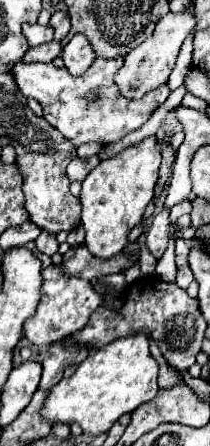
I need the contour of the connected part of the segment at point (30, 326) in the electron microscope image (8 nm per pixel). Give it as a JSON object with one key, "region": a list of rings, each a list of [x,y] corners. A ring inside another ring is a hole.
{"region":[[[51,265],[49,269],[43,271],[41,301],[37,305],[35,317],[29,317],[25,321],[23,333],[33,345],[51,345],[51,343],[83,329],[89,321],[89,315],[101,305],[101,301],[103,301],[101,293],[97,293],[89,281],[77,279],[77,277],[67,277],[67,275],[63,275],[63,271],[57,265]]]}

